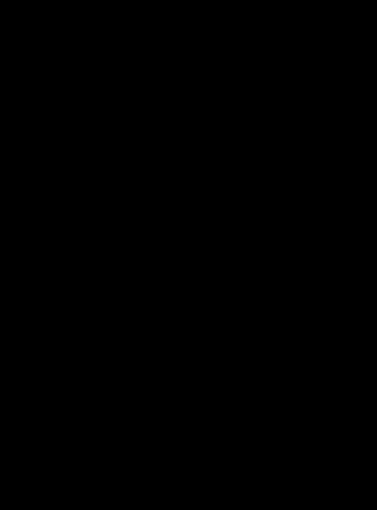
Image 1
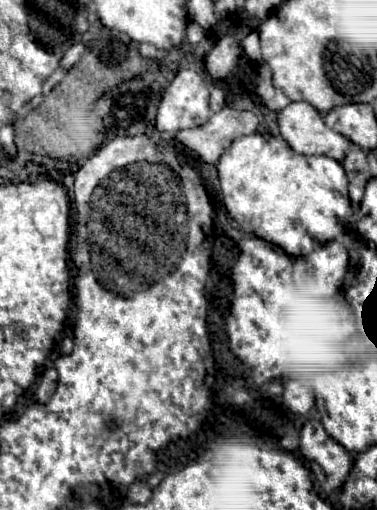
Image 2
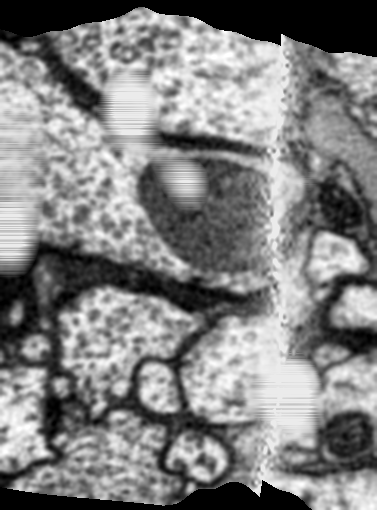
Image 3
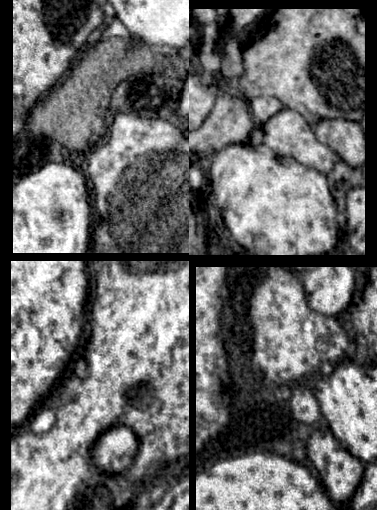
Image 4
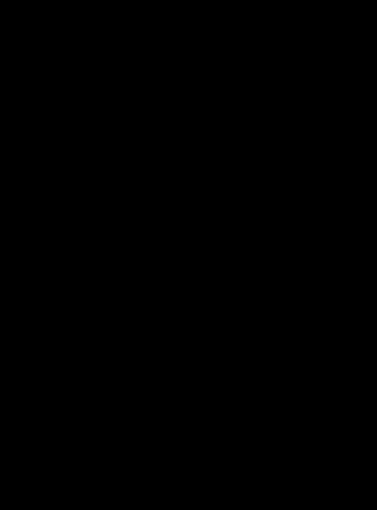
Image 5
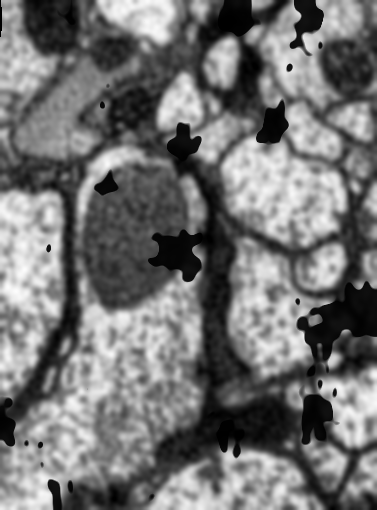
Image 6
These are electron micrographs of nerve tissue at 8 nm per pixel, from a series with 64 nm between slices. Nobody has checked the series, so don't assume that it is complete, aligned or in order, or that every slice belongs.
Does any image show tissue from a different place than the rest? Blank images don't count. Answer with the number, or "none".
none

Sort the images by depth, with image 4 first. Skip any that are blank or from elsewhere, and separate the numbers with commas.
4, 2, 6, 3

